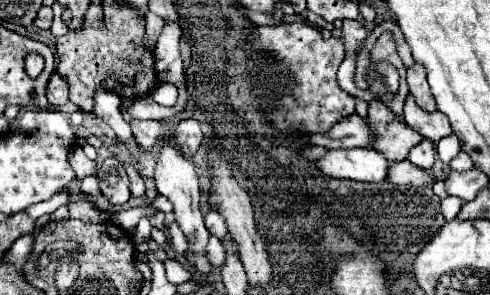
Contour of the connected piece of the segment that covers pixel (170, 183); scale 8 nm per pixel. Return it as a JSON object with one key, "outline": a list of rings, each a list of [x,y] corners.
{"outline":[[[163,142],[161,144],[161,152],[157,158],[157,166],[155,166],[155,186],[159,190],[159,194],[167,196],[173,202],[173,212],[175,212],[175,220],[179,224],[179,228],[183,230],[183,234],[187,236],[189,244],[191,244],[191,254],[187,256],[189,264],[193,264],[199,272],[203,272],[205,276],[211,272],[211,264],[207,262],[203,248],[207,244],[209,232],[203,224],[203,214],[199,212],[199,174],[195,170],[195,164],[191,158],[185,158],[181,152],[177,152],[177,148],[171,142]]]}

